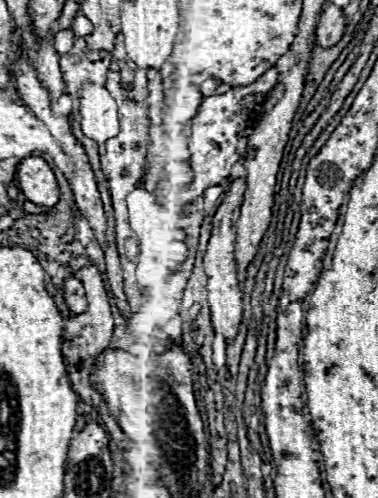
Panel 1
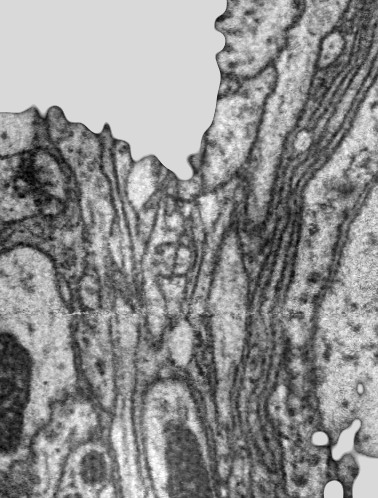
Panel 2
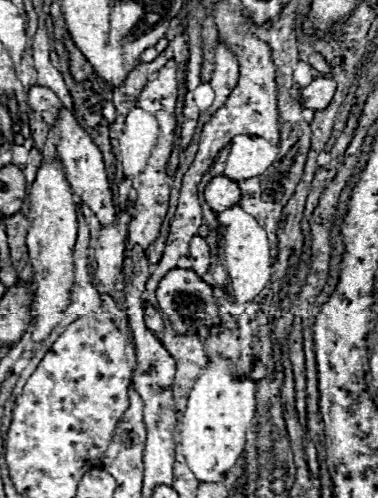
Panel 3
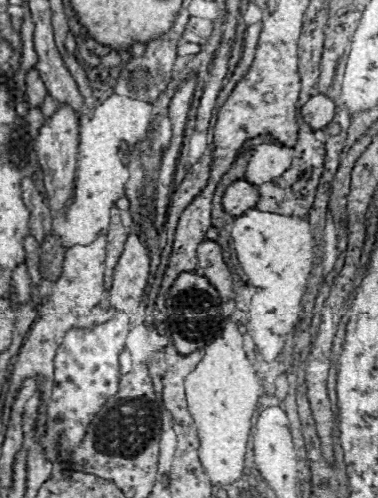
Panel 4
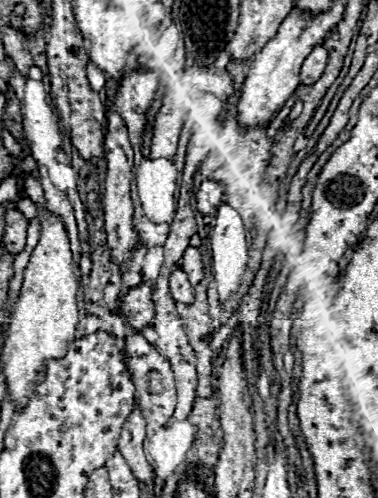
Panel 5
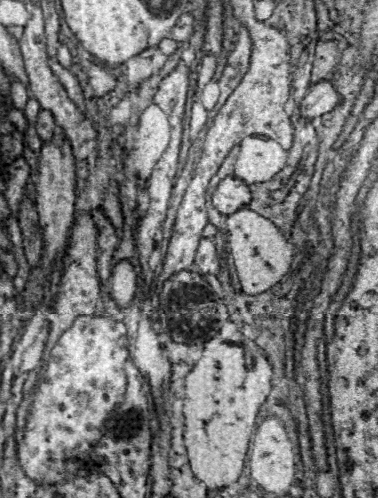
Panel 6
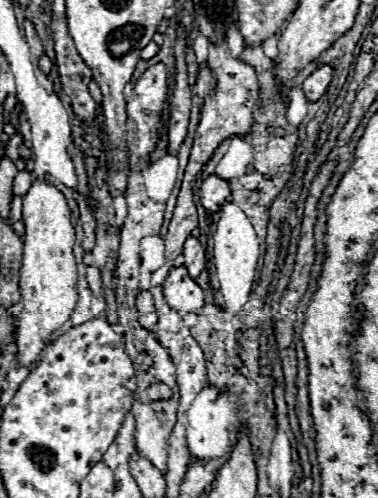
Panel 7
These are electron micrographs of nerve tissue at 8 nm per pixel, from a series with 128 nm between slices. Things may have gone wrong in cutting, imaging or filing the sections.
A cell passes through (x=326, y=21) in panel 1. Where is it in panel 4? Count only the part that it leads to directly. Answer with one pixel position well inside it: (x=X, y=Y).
(x=320, y=110)

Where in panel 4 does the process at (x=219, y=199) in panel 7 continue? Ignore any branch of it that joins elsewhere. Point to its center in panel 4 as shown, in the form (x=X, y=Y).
(x=241, y=196)

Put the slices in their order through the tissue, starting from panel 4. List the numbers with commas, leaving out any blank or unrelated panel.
4, 6, 3, 7, 5, 2, 1

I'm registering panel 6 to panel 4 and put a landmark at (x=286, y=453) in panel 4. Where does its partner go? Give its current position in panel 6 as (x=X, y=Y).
(x=286, y=453)

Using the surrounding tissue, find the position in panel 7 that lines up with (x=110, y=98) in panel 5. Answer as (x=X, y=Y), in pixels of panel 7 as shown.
(x=106, y=92)

